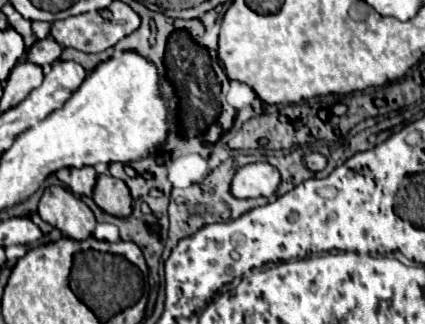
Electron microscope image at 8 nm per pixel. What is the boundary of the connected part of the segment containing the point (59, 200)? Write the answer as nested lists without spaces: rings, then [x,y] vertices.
[[[61,185],[44,190],[38,204],[38,214],[44,222],[58,228],[72,240],[86,240],[88,236],[92,236],[96,226],[92,210],[80,197]]]

